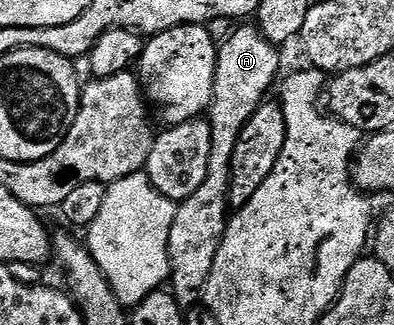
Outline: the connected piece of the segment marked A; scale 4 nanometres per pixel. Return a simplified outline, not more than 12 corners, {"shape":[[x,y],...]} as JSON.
{"shape":[[236,25],[215,52],[209,172],[178,203],[169,286],[206,291],[227,231],[237,140],[280,77],[280,47]]}

